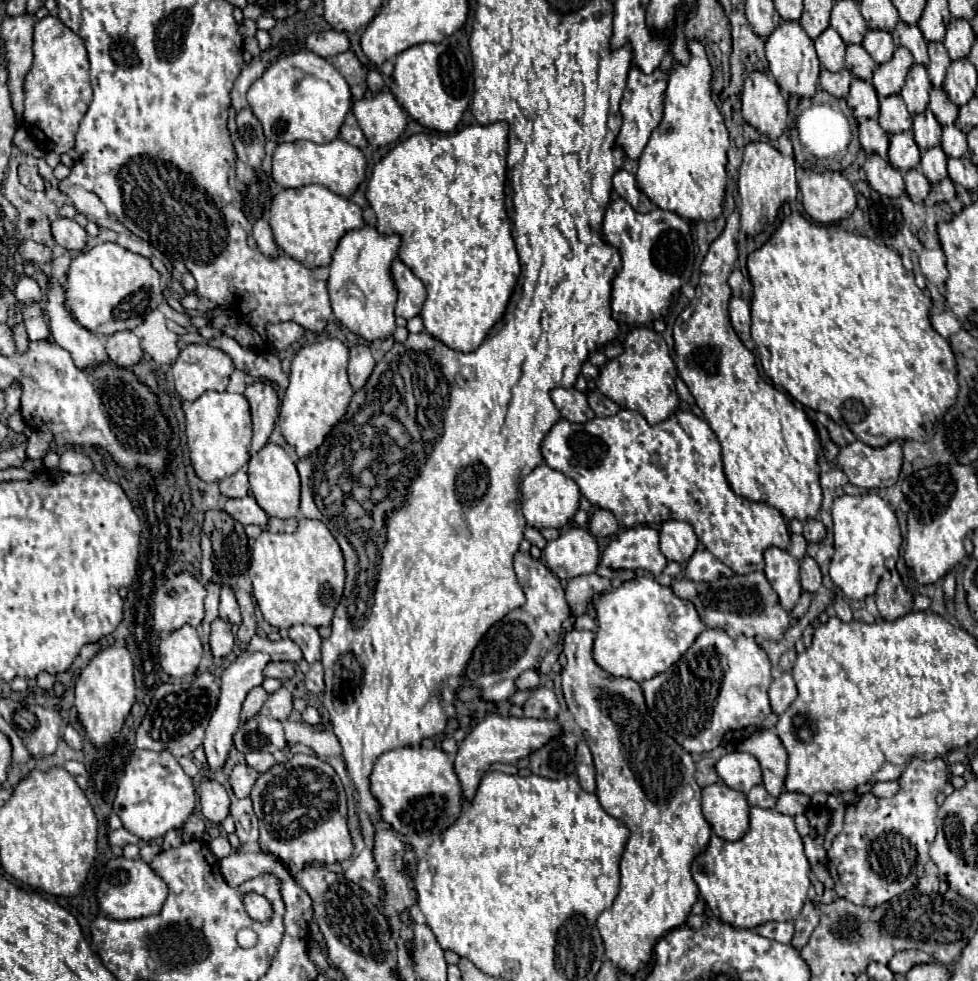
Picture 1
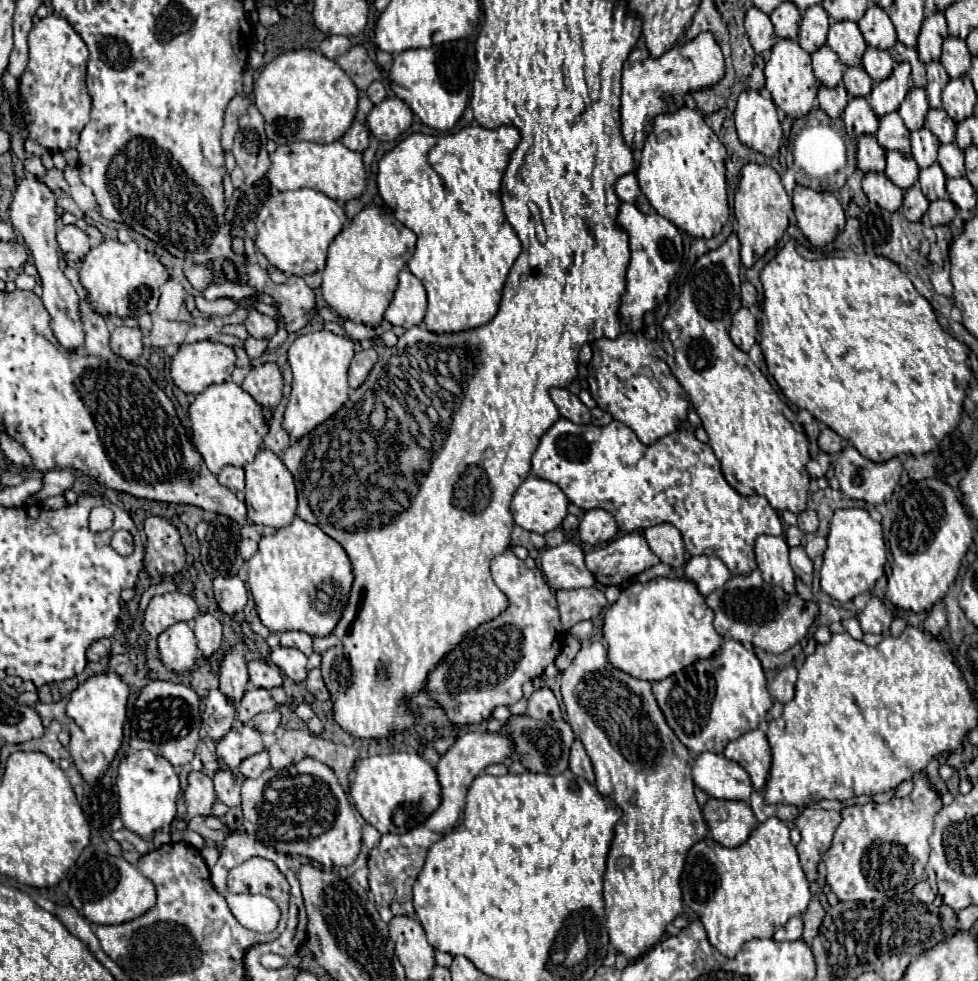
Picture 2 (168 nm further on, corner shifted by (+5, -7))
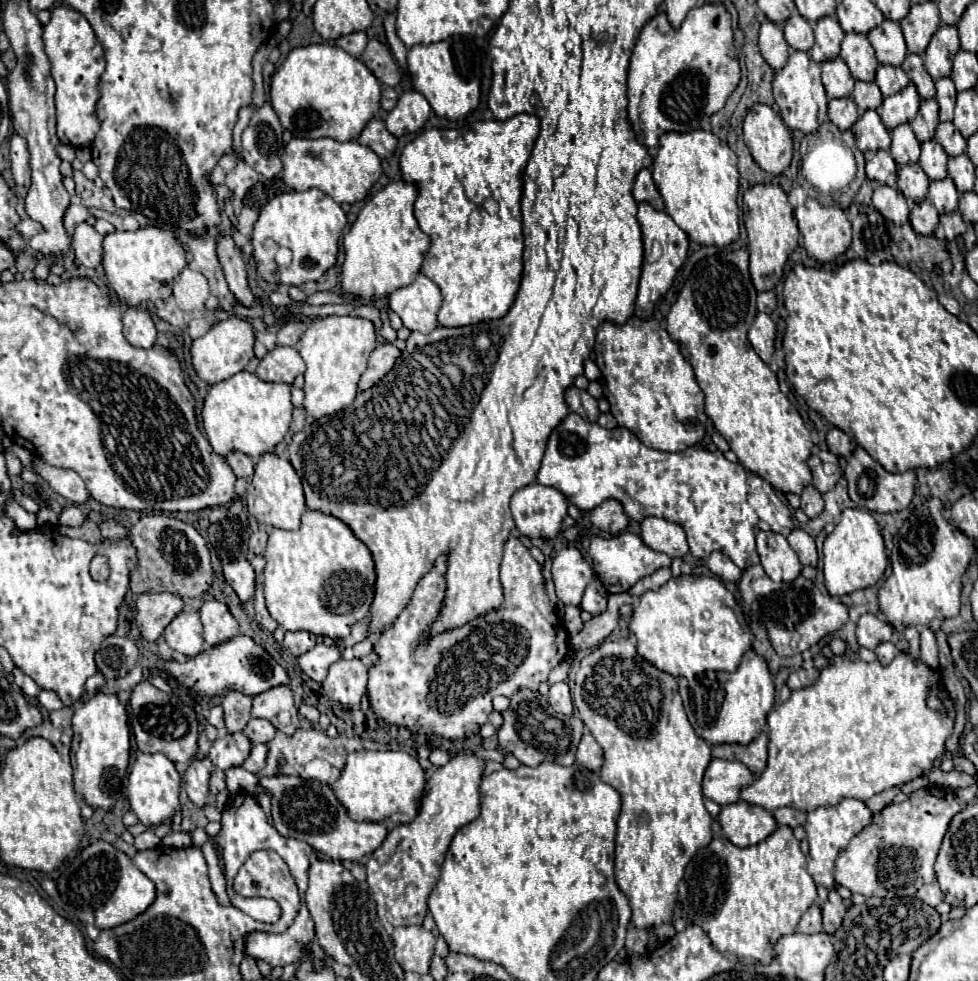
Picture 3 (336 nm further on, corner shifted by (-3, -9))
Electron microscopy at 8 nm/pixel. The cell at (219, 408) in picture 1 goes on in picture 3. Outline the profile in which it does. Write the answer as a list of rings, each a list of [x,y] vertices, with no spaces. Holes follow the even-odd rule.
[[[255,373],[237,375],[211,385],[203,403],[203,427],[215,453],[227,457],[229,451],[241,451],[253,459],[275,449],[289,433],[291,423],[291,385],[261,381]]]

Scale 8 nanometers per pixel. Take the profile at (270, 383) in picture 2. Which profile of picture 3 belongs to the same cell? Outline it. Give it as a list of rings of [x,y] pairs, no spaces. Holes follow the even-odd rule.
[[[277,345],[273,351],[269,351],[259,367],[257,375],[263,381],[273,381],[273,383],[293,383],[293,379],[305,371],[305,363],[295,347],[287,345]]]

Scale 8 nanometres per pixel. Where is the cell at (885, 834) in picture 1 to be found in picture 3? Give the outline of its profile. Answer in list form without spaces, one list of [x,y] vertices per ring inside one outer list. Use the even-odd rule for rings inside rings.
[[[933,785],[911,793],[911,797],[905,803],[887,805],[875,817],[875,823],[863,829],[859,835],[855,835],[849,847],[841,851],[837,859],[837,869],[835,869],[837,883],[847,887],[851,893],[861,893],[865,897],[913,897],[921,885],[935,881],[933,863],[935,863],[937,851],[947,833],[949,821],[959,811],[961,811],[961,805],[955,801],[955,795],[951,789],[933,787]]]

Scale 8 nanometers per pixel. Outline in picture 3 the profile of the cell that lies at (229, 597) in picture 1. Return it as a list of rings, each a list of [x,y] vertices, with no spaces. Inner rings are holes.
[[[235,559],[223,565],[223,575],[243,603],[255,595],[255,573],[249,559]]]

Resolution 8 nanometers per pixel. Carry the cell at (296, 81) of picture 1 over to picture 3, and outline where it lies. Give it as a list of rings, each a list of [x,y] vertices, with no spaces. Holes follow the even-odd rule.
[[[317,43],[293,49],[271,81],[271,105],[293,137],[357,139],[381,109],[381,83],[371,69],[337,45]]]

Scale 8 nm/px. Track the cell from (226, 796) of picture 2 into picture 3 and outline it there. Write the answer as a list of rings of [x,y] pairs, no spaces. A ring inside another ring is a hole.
[[[213,771],[211,779],[209,779],[209,791],[211,795],[217,795],[225,789],[225,773],[223,771]]]

